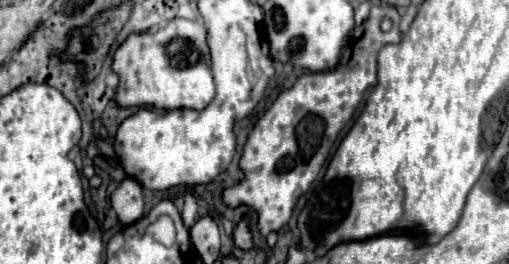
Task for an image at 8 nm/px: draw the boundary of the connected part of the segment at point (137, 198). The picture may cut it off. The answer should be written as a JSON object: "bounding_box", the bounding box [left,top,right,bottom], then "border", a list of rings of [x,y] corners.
{"bounding_box":[110,178,144,226],"border":[[[124,178],[120,182],[120,186],[110,196],[110,204],[112,204],[112,208],[118,216],[118,222],[122,226],[130,226],[144,216],[142,188],[132,178]]]}

